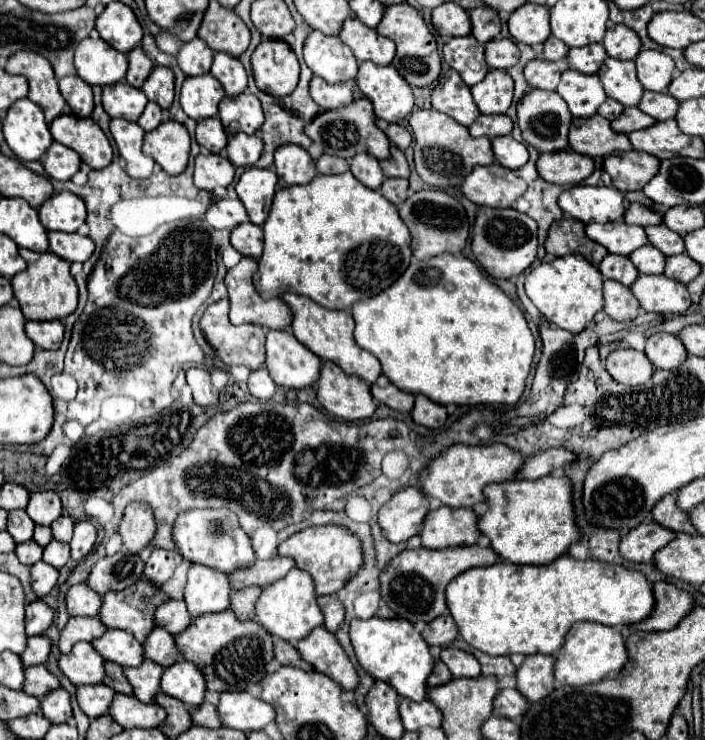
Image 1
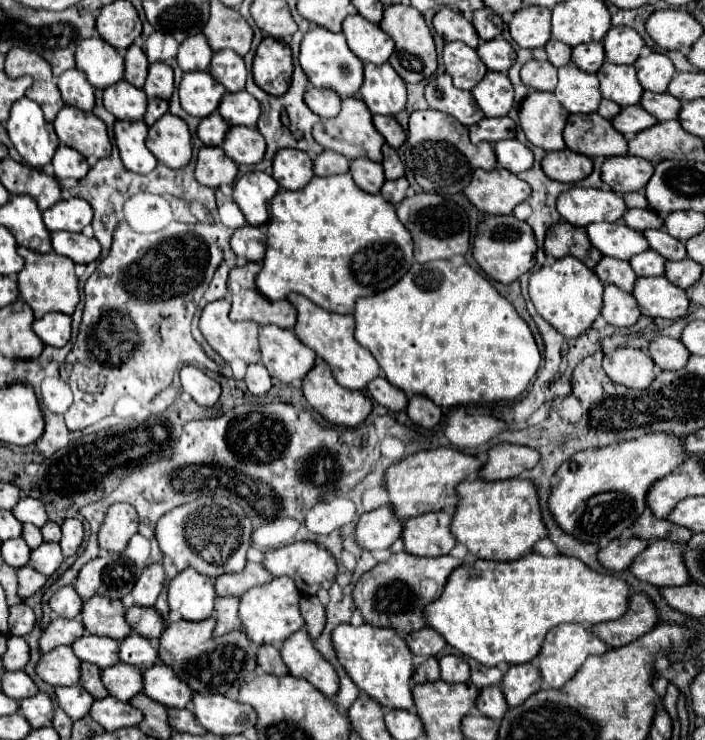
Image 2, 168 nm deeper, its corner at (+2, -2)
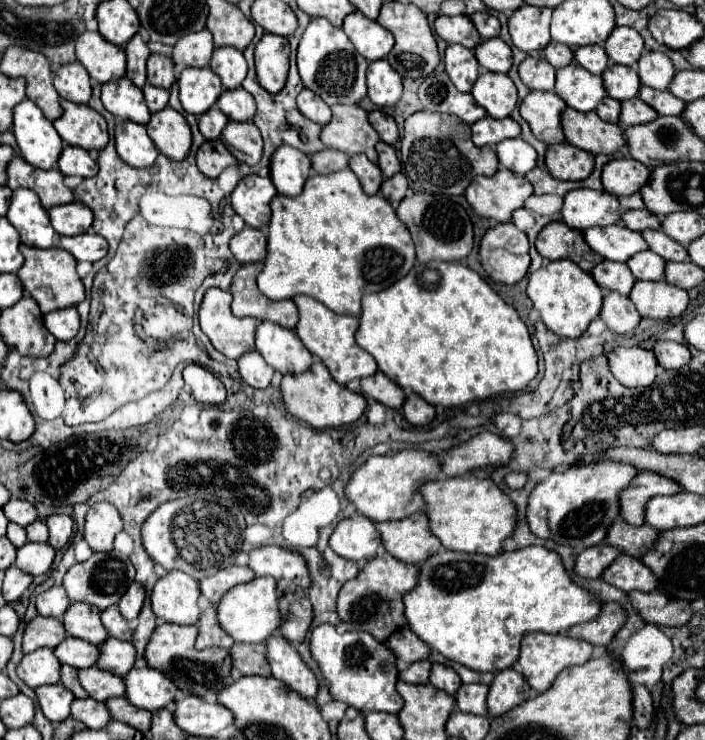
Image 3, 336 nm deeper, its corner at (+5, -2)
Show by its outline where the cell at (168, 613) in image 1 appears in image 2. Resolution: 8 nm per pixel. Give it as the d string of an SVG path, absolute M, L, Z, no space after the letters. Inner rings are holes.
M132 605L126 611L126 619L132 625L134 633L148 637L148 639L160 639L162 631L168 625L168 623L162 623L162 617L158 615L158 611L154 611L154 607Z

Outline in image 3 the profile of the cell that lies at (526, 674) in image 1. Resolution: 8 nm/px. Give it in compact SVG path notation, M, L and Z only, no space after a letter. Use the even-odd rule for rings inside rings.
M515 669L497 671L493 683L489 685L487 711L493 717L503 715L503 713L511 711L511 707L517 707L519 703L527 701L533 695L535 695L535 691L531 691L531 687L523 679L523 675L519 675Z

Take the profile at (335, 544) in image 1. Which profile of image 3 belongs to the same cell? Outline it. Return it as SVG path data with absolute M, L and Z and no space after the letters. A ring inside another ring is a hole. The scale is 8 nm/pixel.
M265 545L251 549L247 567L251 567L257 577L273 577L281 595L295 593L297 589L305 591L309 585L309 569L305 559L285 547Z

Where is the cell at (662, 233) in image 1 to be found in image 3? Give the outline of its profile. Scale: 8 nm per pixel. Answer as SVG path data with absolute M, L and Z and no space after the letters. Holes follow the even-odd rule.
M645 229L643 237L645 237L649 249L655 251L657 255L661 255L665 261L689 261L687 247L677 243L677 241L673 241L671 237L667 237L663 231Z

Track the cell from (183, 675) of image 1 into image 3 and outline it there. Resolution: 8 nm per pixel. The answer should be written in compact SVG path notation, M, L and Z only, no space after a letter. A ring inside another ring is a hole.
M133 667L125 677L125 697L131 705L147 711L157 711L175 699L177 687L161 671L143 667Z

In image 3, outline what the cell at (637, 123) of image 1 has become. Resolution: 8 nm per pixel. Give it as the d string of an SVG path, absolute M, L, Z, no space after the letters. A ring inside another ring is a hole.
M639 97L621 103L621 123L625 127L649 123L649 121L653 121L657 117L659 117L659 113L653 107L649 107L647 103L643 103Z

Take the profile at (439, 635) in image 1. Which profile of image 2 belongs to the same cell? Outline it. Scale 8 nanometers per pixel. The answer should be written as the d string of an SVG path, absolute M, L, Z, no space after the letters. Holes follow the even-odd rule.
M432 627L412 631L410 635L406 635L406 643L414 655L426 655L426 657L436 655L446 645L442 635L438 635L438 631L434 631Z

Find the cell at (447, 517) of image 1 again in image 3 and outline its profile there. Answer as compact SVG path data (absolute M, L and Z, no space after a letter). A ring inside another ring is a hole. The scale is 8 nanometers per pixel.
M423 511L399 521L383 521L375 527L387 553L411 565L421 565L441 547L439 539L431 535L431 531L427 531L429 523Z

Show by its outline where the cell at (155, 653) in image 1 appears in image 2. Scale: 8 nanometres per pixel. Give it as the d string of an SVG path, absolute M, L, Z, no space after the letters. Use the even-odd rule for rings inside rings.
M130 633L120 645L120 659L128 665L138 665L142 671L158 663L158 651L152 647L150 639Z

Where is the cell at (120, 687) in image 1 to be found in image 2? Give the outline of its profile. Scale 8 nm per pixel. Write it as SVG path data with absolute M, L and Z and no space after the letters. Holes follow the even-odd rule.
M82 663L82 679L80 679L80 685L90 693L94 695L94 699L104 699L108 695L102 679L100 679L100 667L94 667L92 663Z

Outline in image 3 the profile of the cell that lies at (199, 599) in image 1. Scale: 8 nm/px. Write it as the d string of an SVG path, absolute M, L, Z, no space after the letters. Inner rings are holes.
M169 571L151 591L151 611L175 625L195 625L199 621L199 583L183 571Z

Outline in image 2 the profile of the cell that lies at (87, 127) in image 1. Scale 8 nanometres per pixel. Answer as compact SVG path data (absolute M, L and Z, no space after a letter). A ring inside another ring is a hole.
M66 105L54 119L54 129L60 143L70 145L84 157L104 159L106 155L110 155L112 143L106 125L92 113L88 115L78 111L76 107Z

